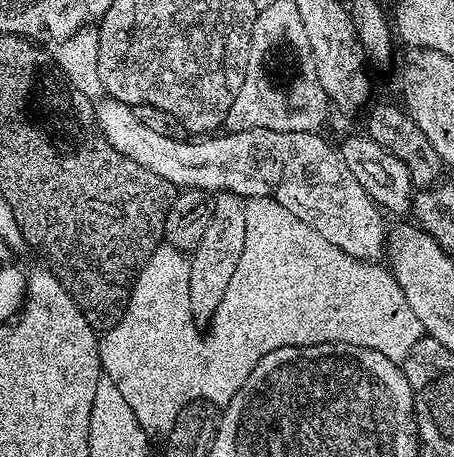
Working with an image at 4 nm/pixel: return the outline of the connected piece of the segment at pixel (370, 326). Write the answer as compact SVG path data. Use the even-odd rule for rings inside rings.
M250 199L245 202L244 208L246 209L246 245L242 249L242 261L238 261L238 269L234 269L234 277L230 277L230 285L226 285L226 293L218 305L216 314L212 316L211 324L207 328L207 331L209 330L208 339L200 339L197 343L192 340L191 329L193 330L193 328L188 324L190 315L183 306L180 306L181 308L160 307L160 267L156 261L144 264L131 284L128 305L124 309L123 317L108 331L103 332L100 339L100 365L103 374L108 375L116 382L122 397L126 397L126 403L130 405L130 409L134 409L134 415L138 417L138 425L142 425L142 429L150 437L167 436L168 430L174 425L176 414L187 403L203 401L212 404L217 409L227 407L234 397L234 393L238 393L238 389L242 389L242 385L246 385L246 377L250 377L250 373L254 373L254 365L258 365L258 361L262 361L262 357L266 357L266 353L274 353L274 349L309 347L319 343L349 343L366 349L374 349L378 353L382 353L382 357L390 357L390 361L403 364L410 349L414 349L418 340L425 338L422 321L418 321L418 317L414 317L414 313L410 309L398 281L392 276L391 270L385 269L383 266L381 266L382 268L376 267L380 265L372 261L350 257L342 249L322 238L319 233L312 231L310 225L298 221L298 217L294 217L294 213L290 213L290 209L286 209L276 199Z

